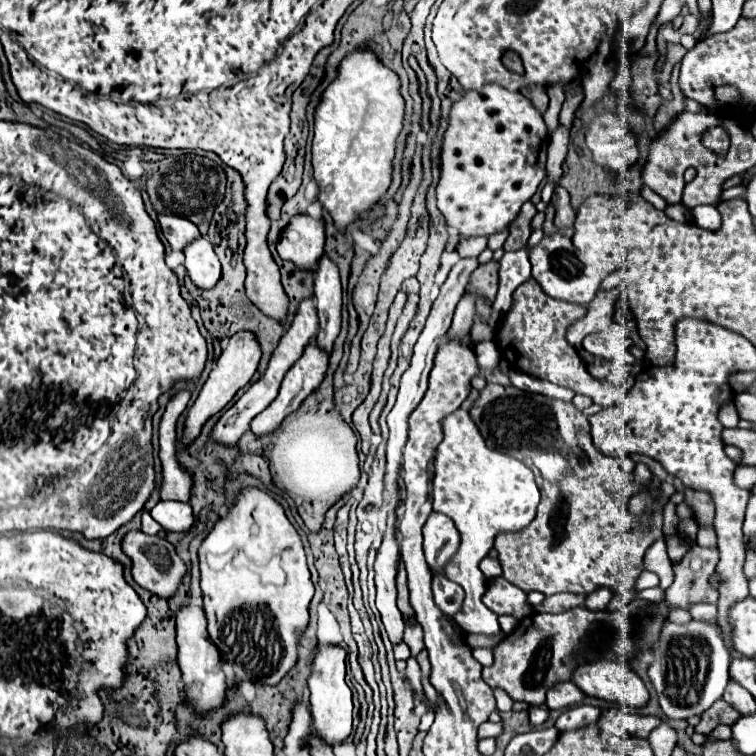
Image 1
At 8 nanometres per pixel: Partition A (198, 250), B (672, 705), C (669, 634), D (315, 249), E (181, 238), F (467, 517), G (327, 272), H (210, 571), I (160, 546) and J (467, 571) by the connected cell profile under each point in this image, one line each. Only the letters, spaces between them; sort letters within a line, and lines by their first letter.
A
B C
D
E
F J
G
H
I

